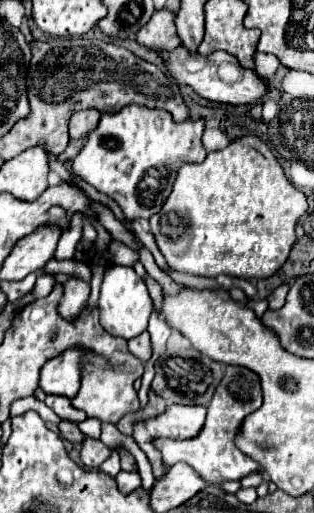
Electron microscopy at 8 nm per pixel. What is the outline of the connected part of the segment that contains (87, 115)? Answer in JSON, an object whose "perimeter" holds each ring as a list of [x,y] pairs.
{"perimeter":[[[83,110],[71,116],[69,120],[69,136],[71,140],[79,140],[83,136],[87,136],[97,124],[99,124],[101,114],[95,110]]]}

